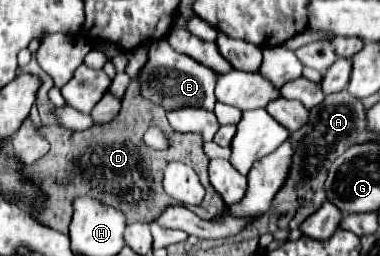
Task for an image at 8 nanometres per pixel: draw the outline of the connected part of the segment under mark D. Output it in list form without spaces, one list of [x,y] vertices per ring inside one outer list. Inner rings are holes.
[[[137,80],[129,84],[121,102],[121,112],[117,114],[117,118],[113,118],[113,122],[101,126],[95,124],[83,132],[71,132],[61,126],[41,126],[39,134],[49,140],[51,150],[35,164],[23,164],[21,176],[33,178],[33,182],[37,182],[37,186],[41,186],[45,194],[49,194],[49,206],[45,206],[45,218],[41,218],[41,224],[63,234],[67,234],[67,226],[71,222],[73,200],[75,196],[83,194],[121,210],[127,224],[153,222],[153,218],[157,218],[167,206],[173,204],[173,200],[165,194],[161,186],[163,168],[173,160],[191,166],[197,172],[201,184],[205,186],[203,202],[191,208],[199,218],[209,220],[221,212],[221,206],[225,206],[225,202],[221,202],[221,196],[213,190],[207,178],[209,158],[203,154],[201,148],[203,138],[199,134],[179,134],[169,130],[165,110],[141,98]],[[149,126],[157,126],[163,130],[169,140],[169,146],[165,150],[153,150],[143,142],[143,132]]]

